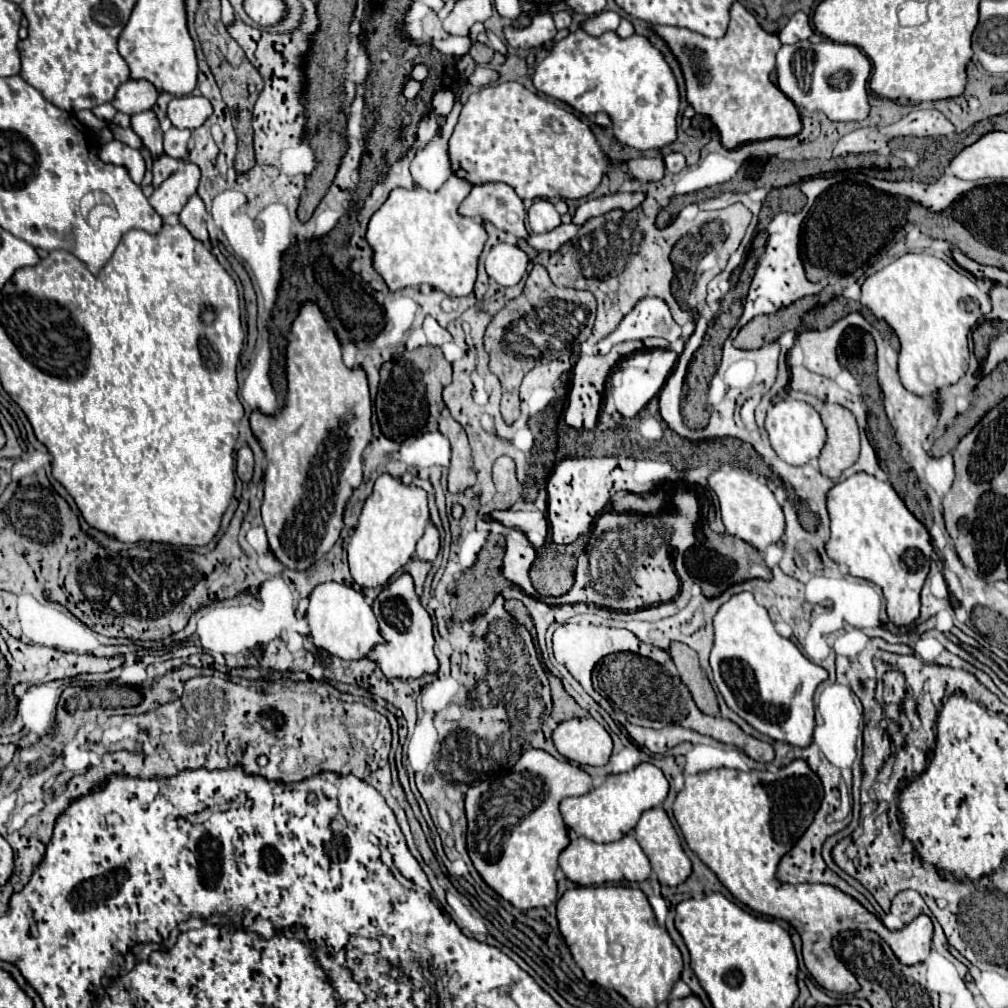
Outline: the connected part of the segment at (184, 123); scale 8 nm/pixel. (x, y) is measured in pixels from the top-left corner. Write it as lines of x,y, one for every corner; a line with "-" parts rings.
191,94
173,98
167,108
167,116
173,122
173,126
187,128
187,130
199,128
211,116
211,112
213,112
213,108
207,98
191,96

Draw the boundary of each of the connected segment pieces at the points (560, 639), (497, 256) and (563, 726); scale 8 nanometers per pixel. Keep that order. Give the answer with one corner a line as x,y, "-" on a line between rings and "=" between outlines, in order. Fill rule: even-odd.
565,624
565,626
559,626
553,634
553,652
555,652
555,658
559,664
563,664
571,676
583,686
583,690
601,706
605,708
605,712
609,712
609,715
613,716
613,708
605,697
599,696
593,686
591,686
591,672
595,668
595,664
607,656
607,654
615,654
615,652
633,652
633,654
639,654
639,656
645,656
649,660
655,660
659,664
663,664
667,660
667,654
651,644
643,644
639,642
629,630
617,630
617,628
603,628
603,626
581,626
581,624
=
507,242
493,246
485,258
485,270
489,278
501,286
515,286
523,278
527,264
527,254
519,246
=
593,718
561,722
553,732
553,742
559,754
581,766
605,766
613,750
611,736

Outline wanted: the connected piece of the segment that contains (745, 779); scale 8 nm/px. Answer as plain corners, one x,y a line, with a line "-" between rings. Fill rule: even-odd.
795,760
777,772
769,770
729,770
715,768
685,776
685,788
673,804
675,820
687,846
711,868
719,882
753,912
787,920
803,940
803,960
811,976
837,994
859,990
857,978
833,956
831,938
841,930
877,932
905,966
921,964
931,952
933,924
927,916
915,918
899,932
887,930
877,916
863,908
855,898
829,884
787,884
777,878
779,860
795,846
807,826
811,826
823,800
819,776
803,762

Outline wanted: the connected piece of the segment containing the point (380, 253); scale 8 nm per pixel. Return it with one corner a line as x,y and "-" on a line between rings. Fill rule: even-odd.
455,174
437,192
419,186
411,190
395,188
387,202
371,216
367,242
375,252
373,266
389,290
429,284
451,298
471,294
477,278
477,260
487,240
481,220
465,218
457,212
471,188
473,184

